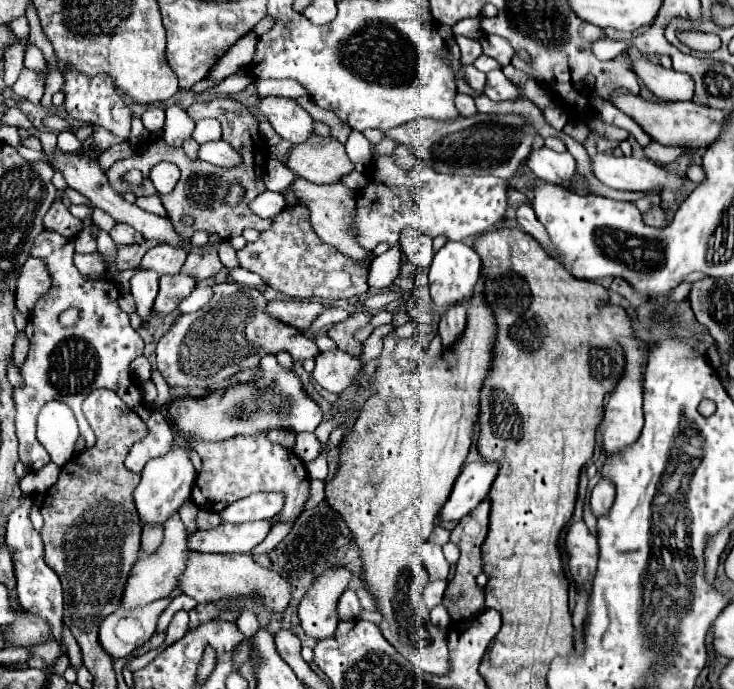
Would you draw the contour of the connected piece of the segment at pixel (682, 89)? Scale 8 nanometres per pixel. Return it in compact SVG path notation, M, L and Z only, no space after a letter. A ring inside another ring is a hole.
M640 56L630 60L630 70L654 92L660 100L690 100L694 92L692 78L684 72L676 72L672 68L664 68L658 62Z

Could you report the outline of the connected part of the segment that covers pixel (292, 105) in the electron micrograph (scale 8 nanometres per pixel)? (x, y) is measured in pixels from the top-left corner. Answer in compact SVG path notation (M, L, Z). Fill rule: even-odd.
M260 96L256 110L282 138L292 144L300 144L312 134L312 116L292 98Z

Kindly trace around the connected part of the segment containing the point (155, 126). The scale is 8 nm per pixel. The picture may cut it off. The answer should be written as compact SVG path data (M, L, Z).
M148 106L148 110L142 114L142 120L150 132L156 132L164 126L164 110L160 106Z

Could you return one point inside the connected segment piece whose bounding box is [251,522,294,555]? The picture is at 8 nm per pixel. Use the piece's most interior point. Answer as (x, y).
(279, 531)

